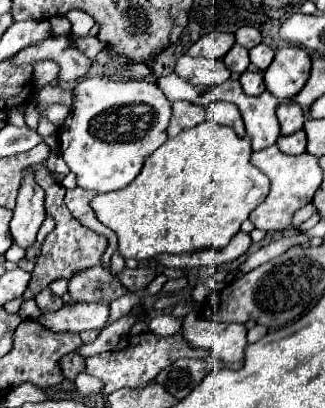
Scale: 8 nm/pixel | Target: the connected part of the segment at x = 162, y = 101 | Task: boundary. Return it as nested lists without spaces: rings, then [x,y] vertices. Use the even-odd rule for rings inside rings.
[[[86,78],[80,84],[76,84],[74,108],[70,110],[64,124],[58,128],[60,154],[68,168],[76,174],[76,182],[80,188],[94,192],[122,190],[140,174],[144,160],[168,140],[166,128],[170,124],[170,116],[172,104],[154,82],[148,80],[120,82],[108,78]]]

